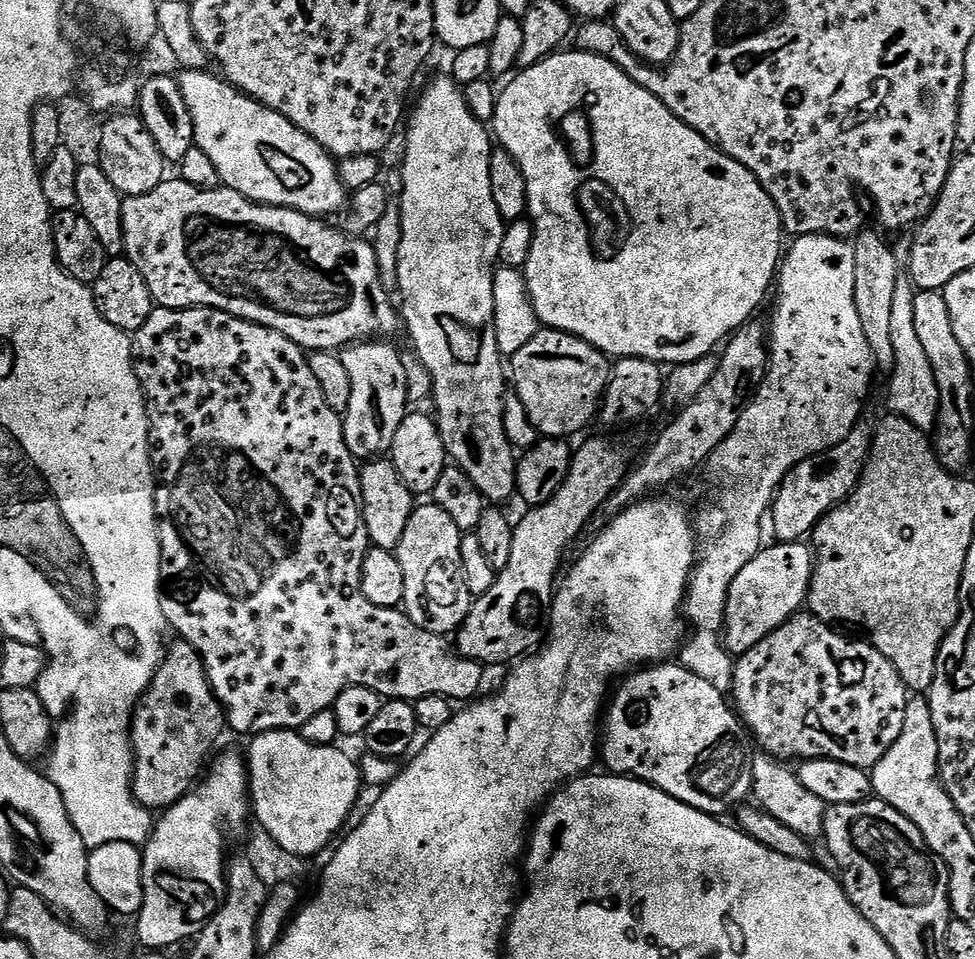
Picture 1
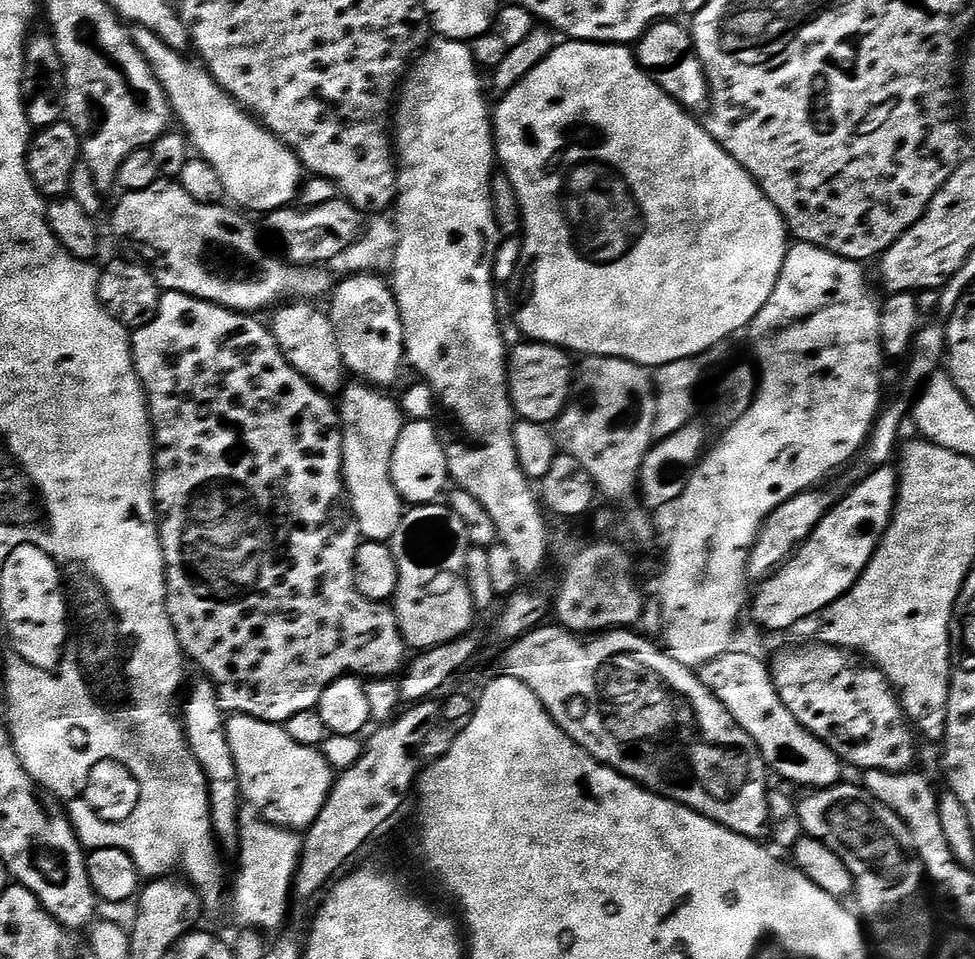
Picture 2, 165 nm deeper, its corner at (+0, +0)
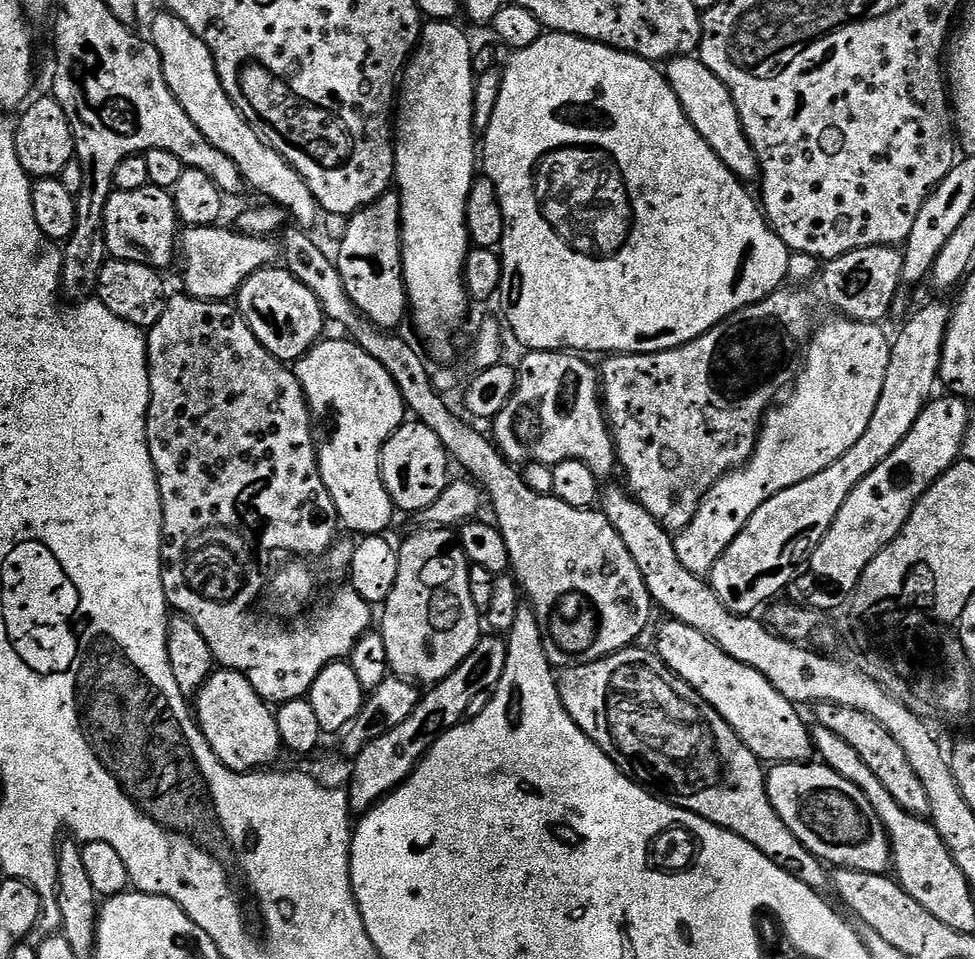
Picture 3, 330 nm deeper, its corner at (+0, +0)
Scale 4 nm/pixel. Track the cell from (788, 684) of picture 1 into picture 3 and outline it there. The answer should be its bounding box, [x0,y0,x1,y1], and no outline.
[815,703,930,817]

